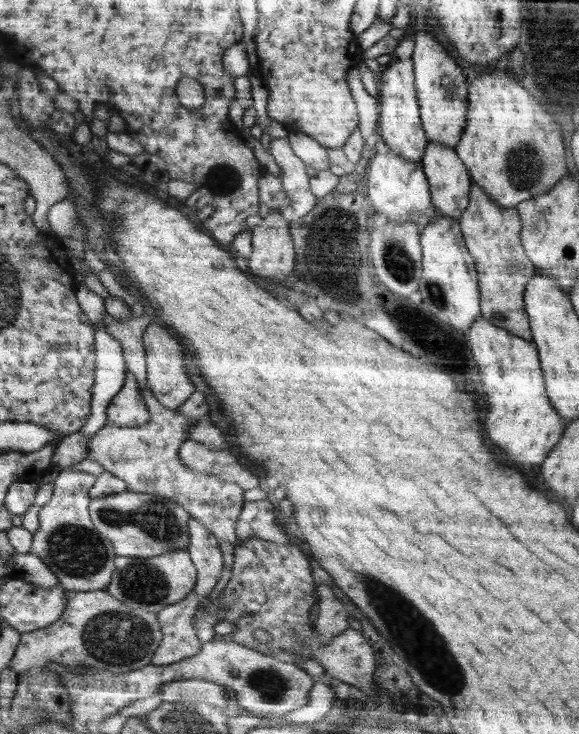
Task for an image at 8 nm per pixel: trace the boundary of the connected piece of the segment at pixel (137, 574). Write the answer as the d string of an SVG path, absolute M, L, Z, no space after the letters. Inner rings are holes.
M175 550L159 554L152 559L142 557L118 557L114 559L115 569L110 584L105 588L108 594L128 604L134 611L159 614L164 607L173 605L193 591L197 581L197 568L187 550Z

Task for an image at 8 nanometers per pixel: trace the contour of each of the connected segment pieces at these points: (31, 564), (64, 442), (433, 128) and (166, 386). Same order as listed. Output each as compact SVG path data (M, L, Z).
M17 552L6 571L9 578L22 579L42 588L51 589L59 583L57 576L37 554Z
M80 431L66 435L57 445L51 458L55 469L68 469L89 456L89 440L93 435L85 435Z
M417 32L415 47L411 56L415 72L415 89L417 92L422 130L429 142L440 146L455 148L464 134L467 121L467 87L466 72L446 50L434 33Z
M149 324L143 334L143 347L147 364L147 386L150 387L159 404L177 411L194 392L194 384L184 368L182 346L160 324Z

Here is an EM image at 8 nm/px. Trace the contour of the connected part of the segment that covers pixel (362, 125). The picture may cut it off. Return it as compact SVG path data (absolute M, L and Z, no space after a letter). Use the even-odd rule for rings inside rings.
M359 68L350 69L347 74L348 88L357 106L359 118L357 128L360 129L366 146L374 148L378 142L376 129L379 123L379 99L366 92L361 81Z

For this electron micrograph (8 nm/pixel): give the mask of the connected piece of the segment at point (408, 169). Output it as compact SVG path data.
M392 151L373 153L365 173L368 175L368 198L372 206L386 214L397 223L411 222L417 224L421 233L428 223L438 214L430 196L430 185L421 164L406 162Z

